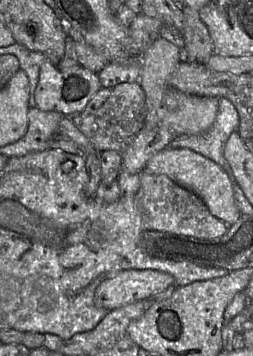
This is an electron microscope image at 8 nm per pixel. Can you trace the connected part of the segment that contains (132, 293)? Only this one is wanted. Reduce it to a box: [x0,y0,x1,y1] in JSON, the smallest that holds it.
[94,269,175,311]

